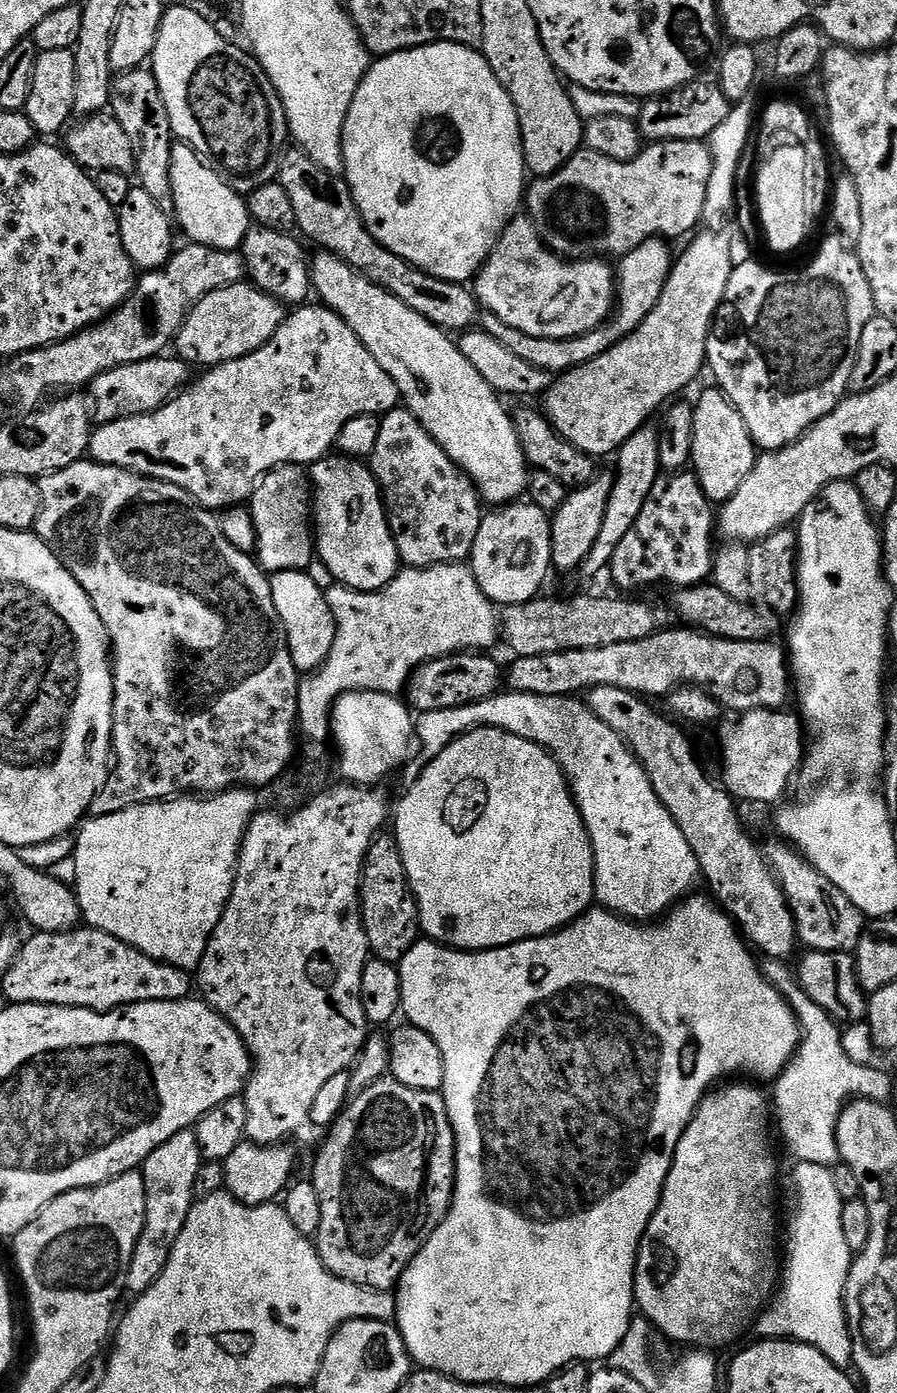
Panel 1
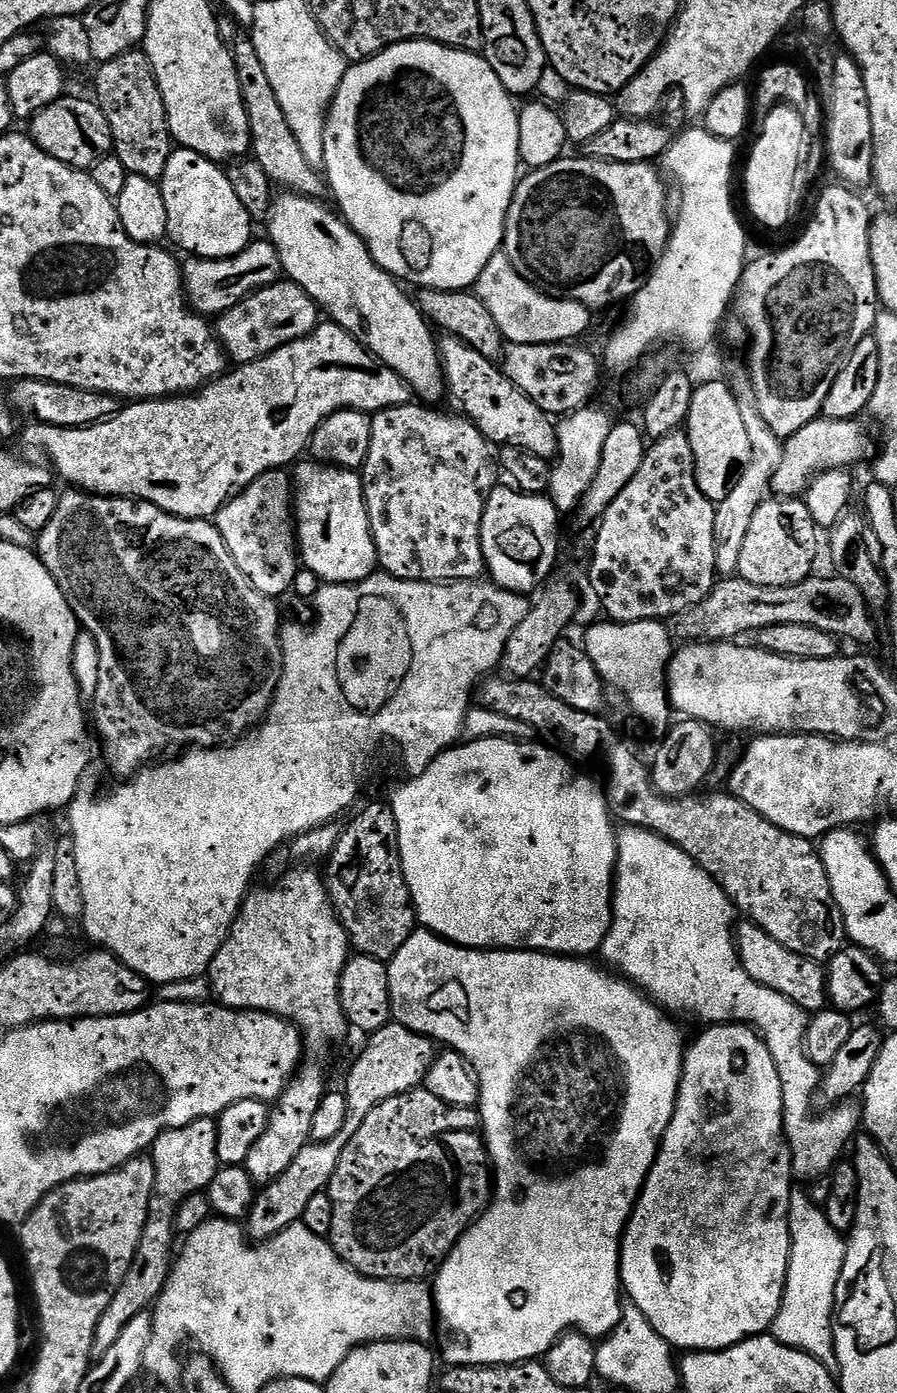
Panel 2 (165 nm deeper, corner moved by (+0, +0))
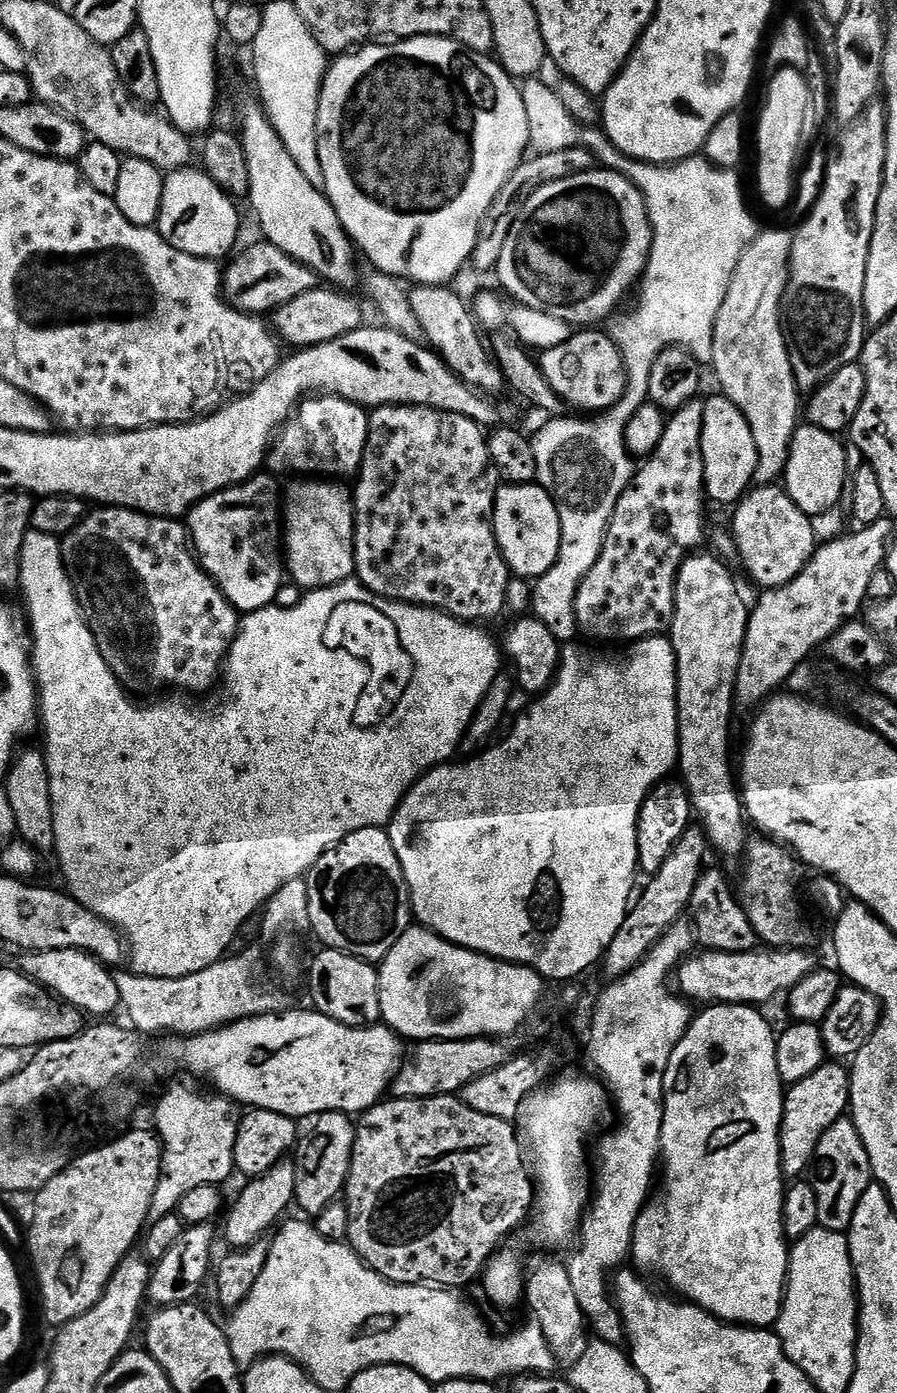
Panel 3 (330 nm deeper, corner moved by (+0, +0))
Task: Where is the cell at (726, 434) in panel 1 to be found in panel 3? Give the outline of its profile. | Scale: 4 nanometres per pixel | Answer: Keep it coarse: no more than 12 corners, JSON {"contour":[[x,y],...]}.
{"contour":[[723,394],[704,400],[709,501],[735,505],[753,487],[758,446]]}

